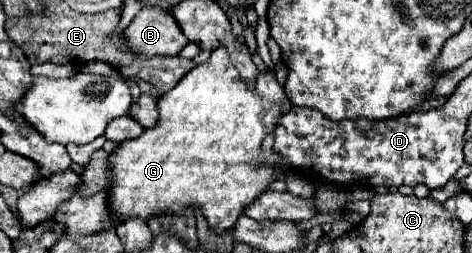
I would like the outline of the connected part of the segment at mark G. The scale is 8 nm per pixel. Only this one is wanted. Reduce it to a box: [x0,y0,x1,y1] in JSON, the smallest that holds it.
[106,48,284,232]

